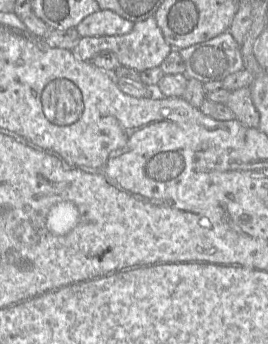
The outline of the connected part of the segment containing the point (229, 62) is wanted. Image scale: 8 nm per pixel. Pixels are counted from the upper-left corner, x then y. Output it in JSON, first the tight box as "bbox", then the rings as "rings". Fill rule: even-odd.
{"bbox":[179,31,244,84],"rings":[[[229,31],[179,52],[185,63],[184,74],[203,84],[223,81],[244,69],[241,47]]]}

